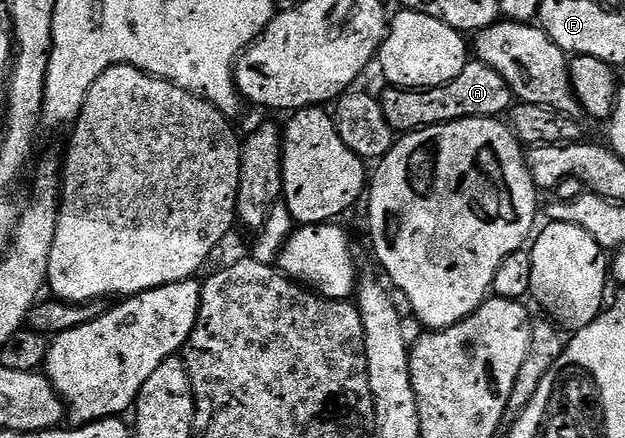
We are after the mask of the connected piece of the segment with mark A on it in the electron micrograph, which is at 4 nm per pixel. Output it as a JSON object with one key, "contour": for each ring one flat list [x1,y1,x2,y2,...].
{"contour":[[468,61,467,66,449,84,434,86,432,90,384,89,379,103,385,112,385,120,397,132,424,130,430,126,443,126,446,122,456,122,462,118,499,118,506,115,513,105,513,95,509,84,493,72,485,63]]}

